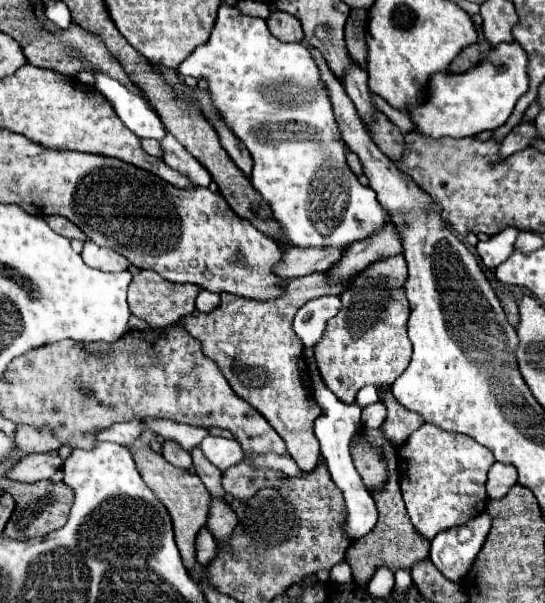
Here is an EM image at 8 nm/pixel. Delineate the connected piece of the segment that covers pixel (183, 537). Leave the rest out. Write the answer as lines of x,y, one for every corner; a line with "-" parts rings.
138,440
130,446
130,450
134,452
134,460
136,460
138,472
142,474
144,482
150,486
150,490
156,494
156,498
166,506
166,510
172,518
172,524
174,524
176,546
180,550
182,562
186,566
186,570
192,570
196,566
196,536
198,536
200,528
206,526
208,512
210,512
210,502
212,502
210,492
206,490
206,486
202,484
202,480
196,474
190,474
188,470
168,464
152,448
140,446

